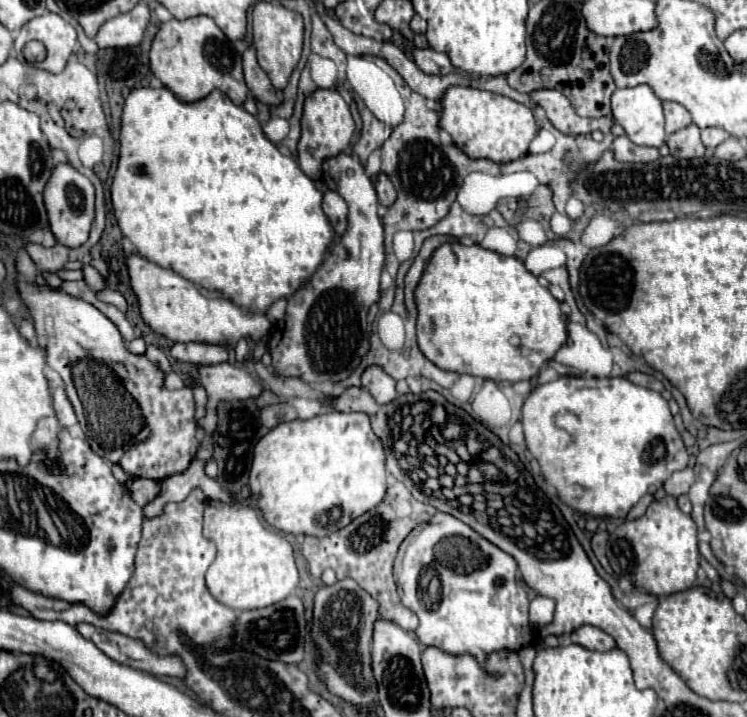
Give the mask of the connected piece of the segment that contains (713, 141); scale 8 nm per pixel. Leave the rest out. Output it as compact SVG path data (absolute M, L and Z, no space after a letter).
M705 128L705 130L701 130L701 140L703 140L703 144L707 148L717 148L727 138L729 138L729 134L725 130L721 130L721 128Z

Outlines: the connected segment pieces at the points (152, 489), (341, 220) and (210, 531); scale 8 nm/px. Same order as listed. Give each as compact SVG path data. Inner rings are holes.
M135 478L129 487L131 498L140 507L144 507L159 493L160 488L155 487L157 485L158 481L156 480Z
M327 190L323 194L323 212L331 220L331 226L335 228L337 236L341 236L347 228L347 204L345 204L345 200L337 192Z
M209 500L203 520L203 536L217 546L217 558L207 570L207 588L213 598L233 610L267 608L291 596L299 584L293 546L259 520L245 502Z

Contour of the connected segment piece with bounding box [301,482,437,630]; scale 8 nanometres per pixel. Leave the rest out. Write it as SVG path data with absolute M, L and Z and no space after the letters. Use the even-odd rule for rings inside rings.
M397 482L397 484L389 486L385 500L377 508L355 518L349 526L341 528L339 532L333 532L333 534L323 536L323 538L305 536L301 552L303 552L303 556L309 564L309 570L315 578L319 578L325 568L333 568L337 574L337 580L351 578L365 592L369 592L379 602L379 612L383 618L399 624L403 630L415 630L417 628L417 616L401 604L391 568L393 568L393 560L395 560L399 544L407 538L407 534L417 524L431 520L431 516L435 516L435 512L437 510L431 504L417 502L411 496L411 492L401 482ZM379 518L383 524L381 534L379 534Z

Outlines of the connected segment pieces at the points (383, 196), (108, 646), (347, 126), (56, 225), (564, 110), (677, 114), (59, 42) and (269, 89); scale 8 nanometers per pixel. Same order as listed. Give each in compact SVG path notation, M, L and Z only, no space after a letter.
M379 174L379 176L377 176L375 190L377 190L379 204L381 204L381 206L385 206L385 208L389 208L389 206L395 202L395 198L397 198L397 192L395 192L395 188L393 188L391 180L389 180L385 174Z
M77 624L75 626L81 636L87 636L101 652L111 656L111 660L119 660L131 668L155 674L155 676L185 676L185 666L179 658L161 658L147 650L141 640L133 640L129 636L109 632L105 628L95 628L93 624Z
M315 90L303 106L303 118L301 118L301 140L299 140L299 166L301 170L311 178L321 178L321 166L327 158L335 158L337 154L351 148L351 140L355 134L355 122L349 110L349 104L343 100L343 96L335 90Z
M69 164L55 166L51 180L45 188L45 206L47 206L51 230L59 244L67 248L79 248L81 244L87 242L91 224L95 220L95 188L89 182L89 178L79 174Z
M535 90L531 92L531 100L539 104L545 112L551 124L563 132L563 134L591 134L595 130L601 130L603 134L609 132L613 120L603 116L603 118L583 118L579 116L573 108L567 96L559 90Z
M663 102L663 110L665 110L665 132L673 134L681 128L687 128L687 124L691 124L691 114L677 102Z
M51 12L37 16L35 20L29 20L21 28L21 32L15 36L17 58L21 58L21 48L31 38L45 44L47 58L41 62L39 68L47 70L51 74L59 74L65 68L65 64L77 44L75 28L69 22L65 22L59 14L51 14Z
M255 48L245 50L245 54L243 54L243 72L245 72L247 88L255 94L257 100L261 100L261 102L267 104L267 106L279 106L279 104L281 104L281 100L277 98L275 88L271 86L269 76L267 76L267 74L261 70L261 66L257 64Z

